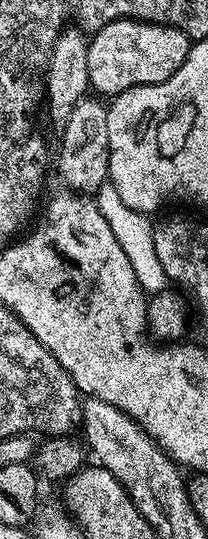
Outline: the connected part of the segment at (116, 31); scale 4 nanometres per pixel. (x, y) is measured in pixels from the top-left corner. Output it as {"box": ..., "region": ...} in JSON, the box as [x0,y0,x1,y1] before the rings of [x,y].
{"box":[87,20,192,98],"region":[[[114,20],[109,22],[104,28],[100,28],[98,32],[90,37],[87,45],[91,88],[100,97],[114,98],[130,88],[165,82],[177,71],[181,66],[181,62],[185,62],[191,45],[192,41],[181,29],[168,24],[149,24],[145,20]]]}

